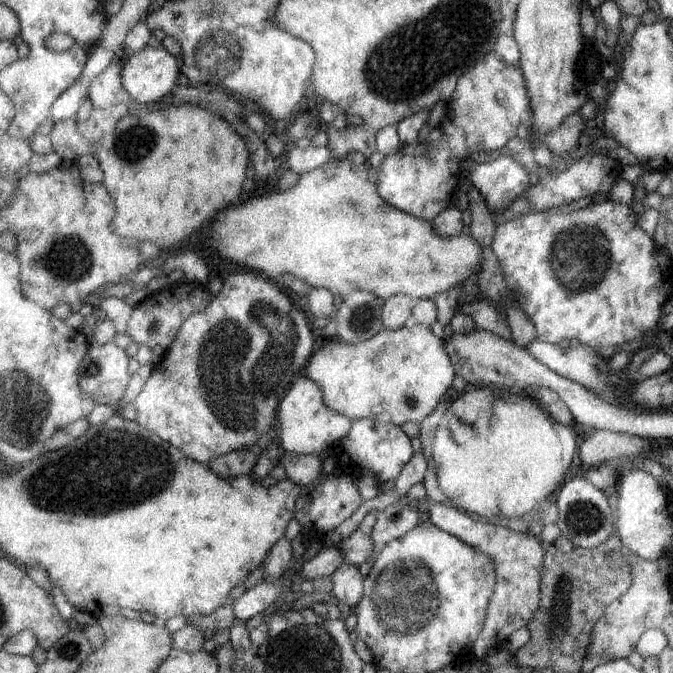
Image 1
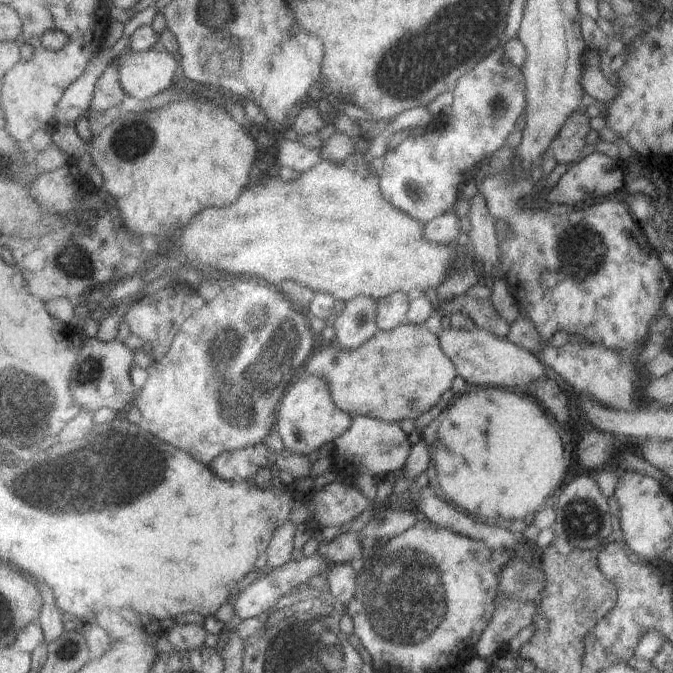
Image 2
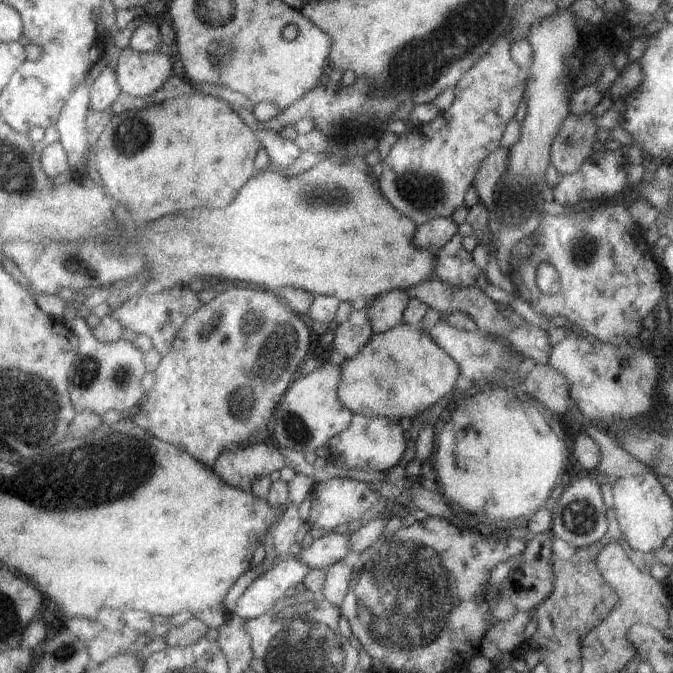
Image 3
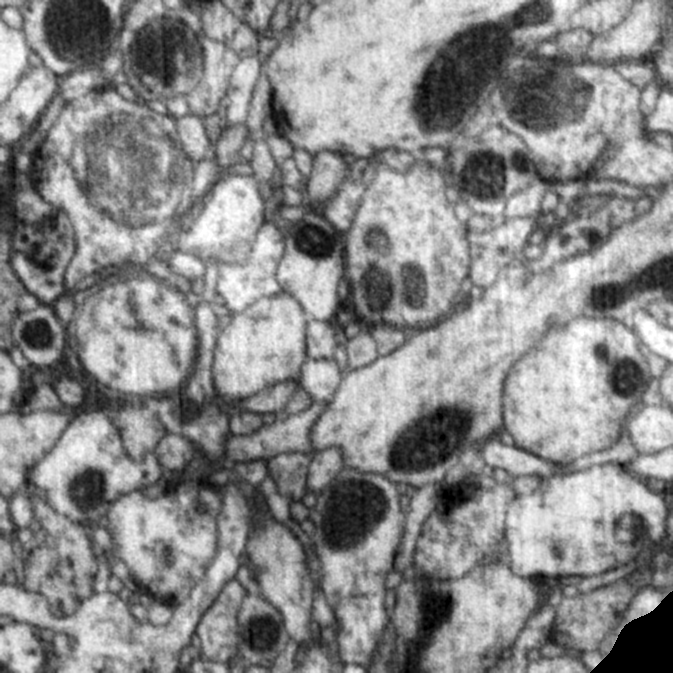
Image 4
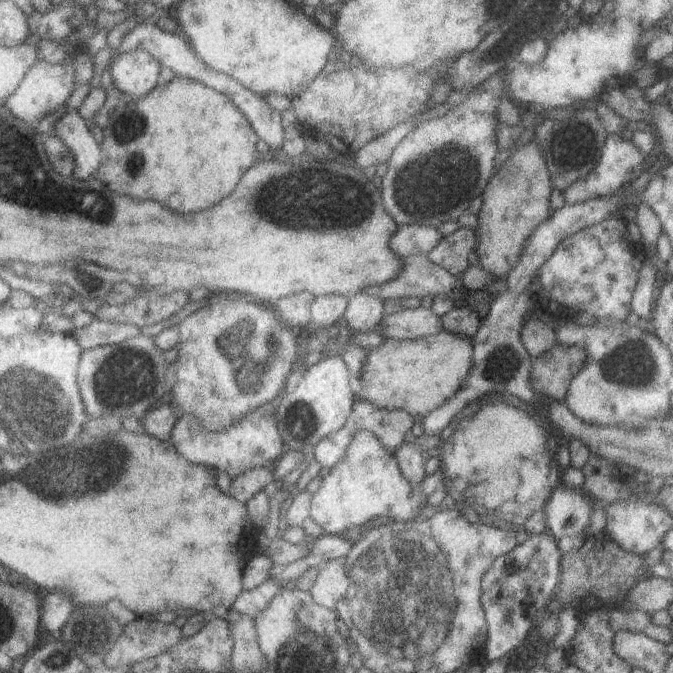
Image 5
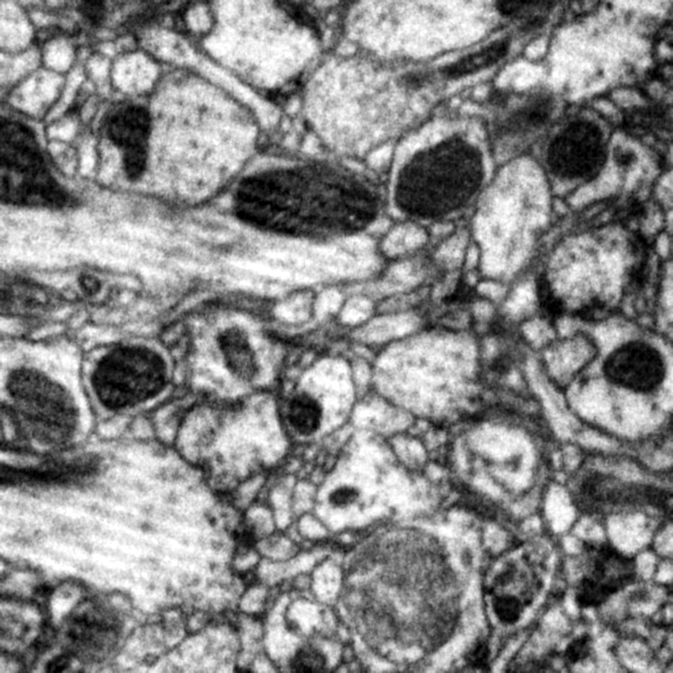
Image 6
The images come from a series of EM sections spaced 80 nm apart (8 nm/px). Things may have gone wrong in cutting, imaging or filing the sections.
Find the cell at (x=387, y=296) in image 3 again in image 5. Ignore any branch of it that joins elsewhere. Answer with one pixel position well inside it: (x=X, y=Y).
(x=365, y=313)

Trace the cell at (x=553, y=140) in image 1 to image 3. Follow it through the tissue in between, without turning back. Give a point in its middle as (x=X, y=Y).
(x=574, y=143)

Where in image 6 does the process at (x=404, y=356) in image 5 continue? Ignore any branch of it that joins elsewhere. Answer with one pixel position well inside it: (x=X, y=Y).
(x=437, y=373)

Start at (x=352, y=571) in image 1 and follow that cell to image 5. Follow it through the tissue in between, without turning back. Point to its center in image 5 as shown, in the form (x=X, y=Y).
(x=333, y=583)

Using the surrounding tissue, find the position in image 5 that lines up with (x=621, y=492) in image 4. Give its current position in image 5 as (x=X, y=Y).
(x=201, y=42)

